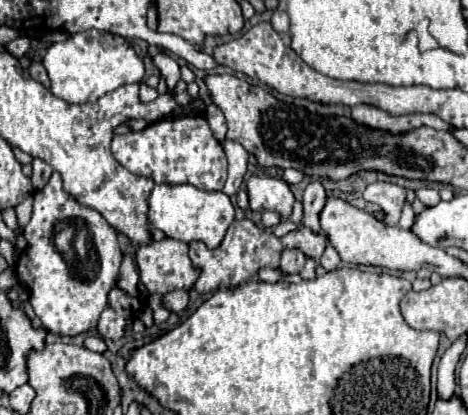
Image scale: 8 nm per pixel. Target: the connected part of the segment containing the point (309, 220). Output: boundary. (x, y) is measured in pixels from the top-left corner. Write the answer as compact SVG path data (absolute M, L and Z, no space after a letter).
M314 180L314 182L310 182L310 184L306 186L302 204L304 204L302 226L314 230L314 234L320 234L320 222L318 222L318 216L320 216L320 212L322 212L322 206L326 204L326 192L324 192L320 180Z

